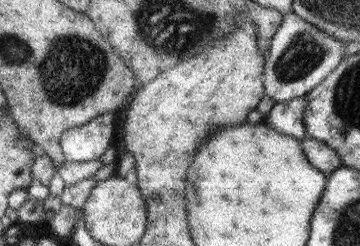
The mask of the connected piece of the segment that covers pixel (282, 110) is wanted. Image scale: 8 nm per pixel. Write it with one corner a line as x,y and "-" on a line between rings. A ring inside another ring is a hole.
306,96
293,100
275,103
273,108
264,117
264,121
277,132
285,133
299,141
307,139
304,112
306,109

